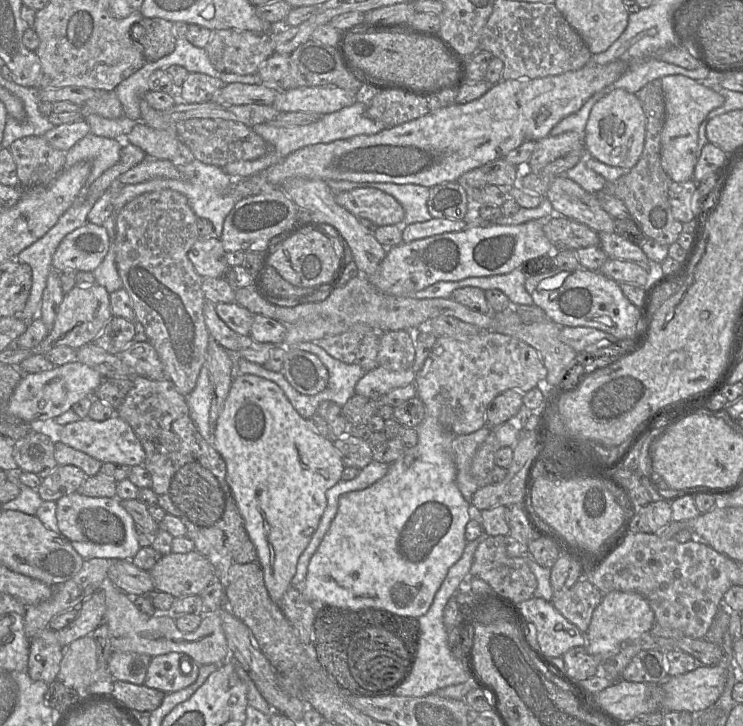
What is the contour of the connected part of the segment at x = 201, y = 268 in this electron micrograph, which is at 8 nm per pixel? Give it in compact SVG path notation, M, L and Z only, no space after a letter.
M199 238L188 252L196 272L201 277L223 277L228 263L222 242L218 238Z

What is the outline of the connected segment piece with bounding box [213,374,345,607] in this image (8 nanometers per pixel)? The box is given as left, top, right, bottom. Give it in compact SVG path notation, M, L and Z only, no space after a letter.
M236 374L233 378L229 394L215 424L213 446L226 463L226 482L230 487L238 510L244 519L244 527L255 546L263 569L265 586L272 600L280 607L285 592L292 586L292 579L296 573L299 557L308 546L326 509L326 492L342 480L345 466L341 454L334 446L331 438L323 437L313 430L308 419L303 418L294 409L283 390L276 383L253 374Z

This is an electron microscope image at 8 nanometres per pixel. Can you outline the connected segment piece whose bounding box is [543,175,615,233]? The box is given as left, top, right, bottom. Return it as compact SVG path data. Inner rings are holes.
M565 175L556 176L543 197L551 202L556 215L585 224L596 232L614 232L615 219L601 207L597 195L587 192Z

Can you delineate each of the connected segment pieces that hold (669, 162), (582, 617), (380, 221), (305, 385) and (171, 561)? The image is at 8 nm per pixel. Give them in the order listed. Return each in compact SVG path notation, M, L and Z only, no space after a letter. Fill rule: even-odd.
M684 75L661 78L665 96L665 123L661 138L661 165L674 182L692 180L701 149L709 140L706 136L708 115L724 104L721 94Z
M580 578L568 589L553 592L552 605L572 624L585 633L604 594L587 578Z
M355 188L335 192L335 201L358 218L366 218L376 226L401 224L405 211L391 195L376 188Z
M288 348L281 373L304 395L322 392L329 381L329 371L319 357L298 348Z
M196 550L184 554L170 552L163 555L148 572L153 579L155 590L171 594L174 598L199 595L215 579L213 565Z

